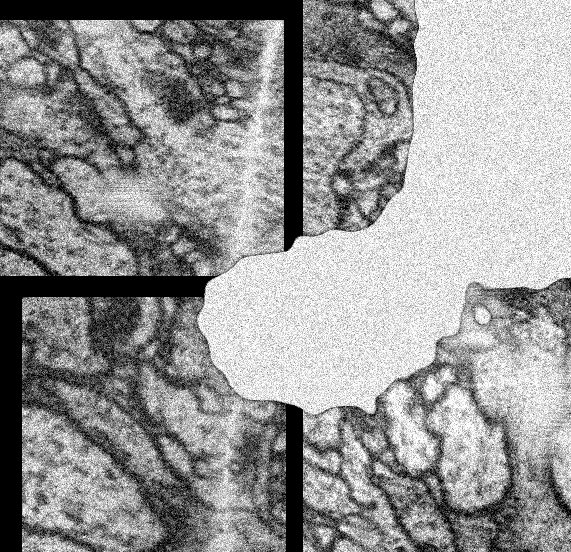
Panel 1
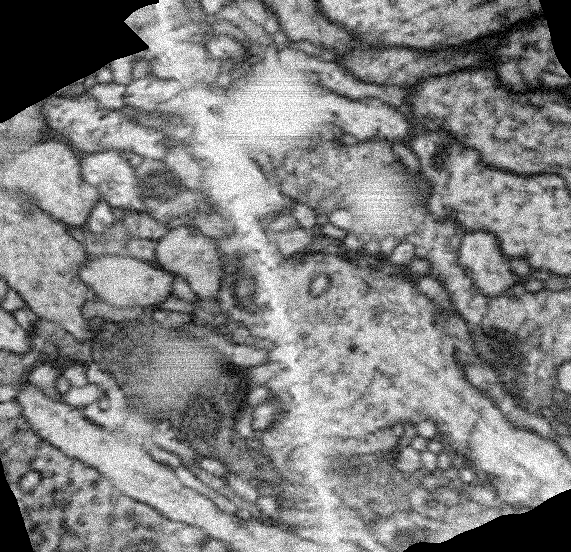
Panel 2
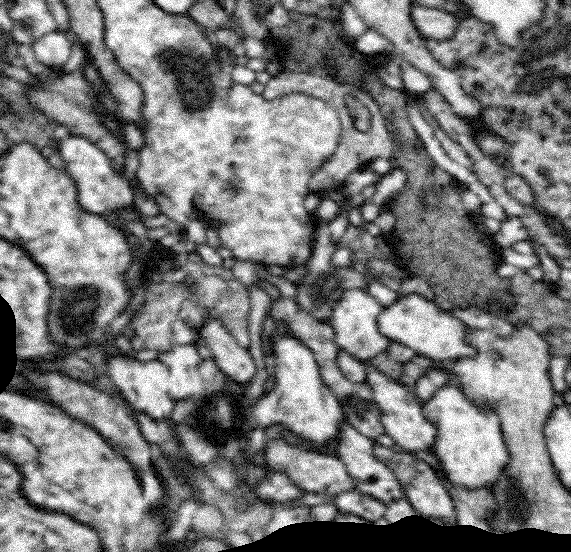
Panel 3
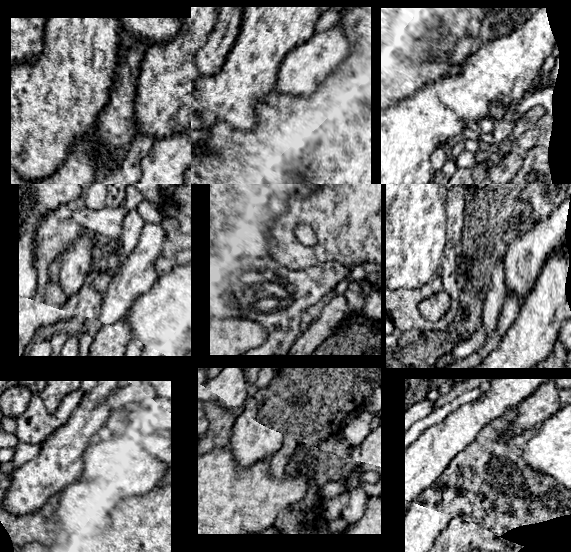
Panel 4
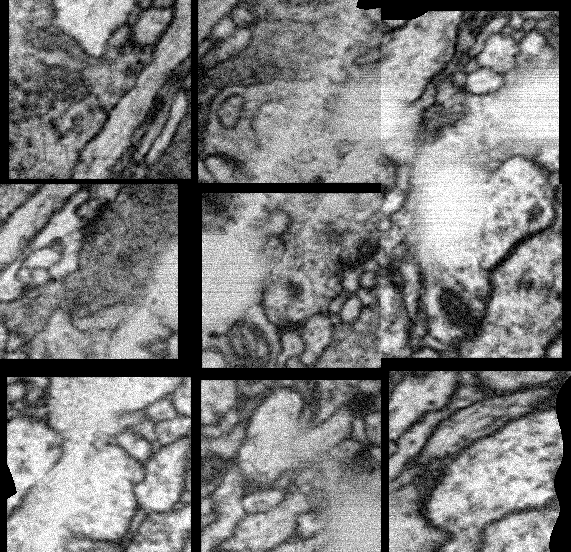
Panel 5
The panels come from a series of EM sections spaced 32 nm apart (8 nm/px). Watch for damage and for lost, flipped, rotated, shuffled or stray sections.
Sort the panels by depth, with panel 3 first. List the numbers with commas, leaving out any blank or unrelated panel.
3, 1, 5, 2, 4

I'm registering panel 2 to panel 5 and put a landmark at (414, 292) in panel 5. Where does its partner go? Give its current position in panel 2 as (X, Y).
(412, 181)

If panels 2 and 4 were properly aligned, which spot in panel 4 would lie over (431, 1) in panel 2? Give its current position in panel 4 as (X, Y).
(63, 82)

